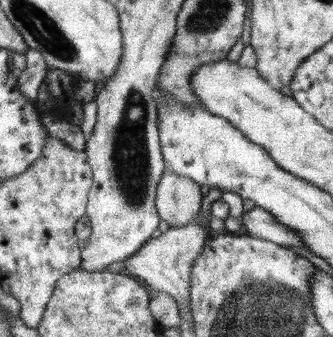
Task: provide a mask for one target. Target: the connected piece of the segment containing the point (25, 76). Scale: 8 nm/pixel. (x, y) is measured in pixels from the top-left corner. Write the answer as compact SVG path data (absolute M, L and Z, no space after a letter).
M30 48L26 53L27 66L23 71L17 72L17 85L23 97L35 103L39 95L39 87L46 79L48 65L45 58L36 49Z

